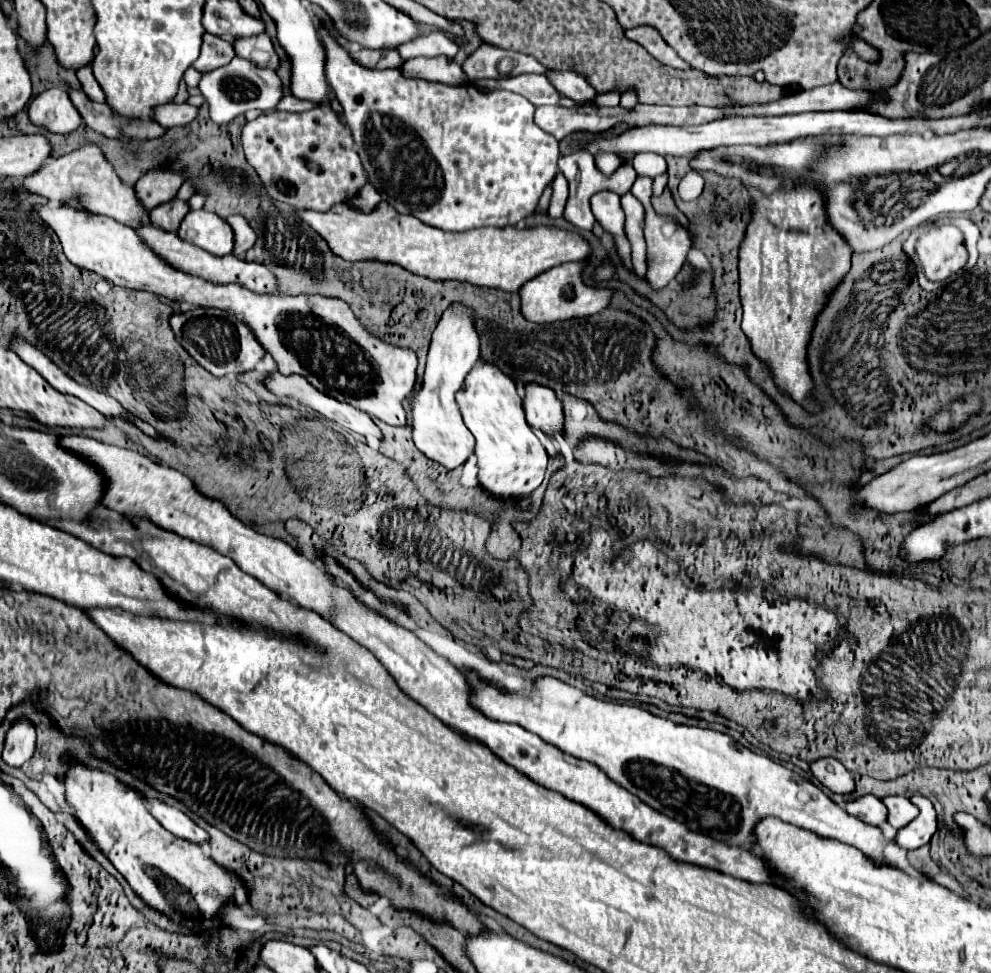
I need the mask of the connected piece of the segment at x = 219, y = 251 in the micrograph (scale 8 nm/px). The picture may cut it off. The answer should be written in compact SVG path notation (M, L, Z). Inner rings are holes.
M192 210L182 220L178 236L184 242L200 246L216 256L232 254L234 250L234 232L220 216L206 210Z

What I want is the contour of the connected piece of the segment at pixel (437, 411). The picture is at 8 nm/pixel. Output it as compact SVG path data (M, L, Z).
M452 304L452 308L444 312L440 324L434 330L422 386L410 398L410 426L414 446L446 470L462 466L474 452L474 436L464 426L454 396L456 392L464 390L464 378L480 358L478 350L480 342L476 328L472 328L472 312L468 312L468 308L460 310L458 304Z

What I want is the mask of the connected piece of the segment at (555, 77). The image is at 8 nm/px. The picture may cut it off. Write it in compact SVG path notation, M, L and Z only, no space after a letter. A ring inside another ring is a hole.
M548 70L546 76L552 80L554 88L564 96L572 98L576 104L588 104L598 92L590 86L590 82L584 76L578 76L576 72L558 72Z

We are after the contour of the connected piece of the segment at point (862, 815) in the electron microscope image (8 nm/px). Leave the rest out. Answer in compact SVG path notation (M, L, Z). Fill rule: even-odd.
M862 796L856 802L848 802L846 812L850 816L856 816L858 820L864 820L866 824L876 824L880 828L886 824L886 816L888 816L884 802L876 796Z

